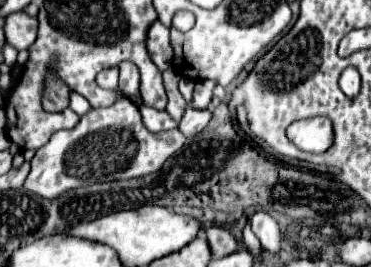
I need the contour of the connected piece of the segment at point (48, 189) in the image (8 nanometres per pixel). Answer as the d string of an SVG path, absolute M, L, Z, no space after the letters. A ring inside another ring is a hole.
M122 97L108 109L90 109L90 113L80 117L80 123L74 129L54 133L30 161L32 169L24 181L24 189L42 199L58 199L62 193L76 187L142 177L158 171L184 141L186 137L178 129L150 133L142 123L138 107Z

